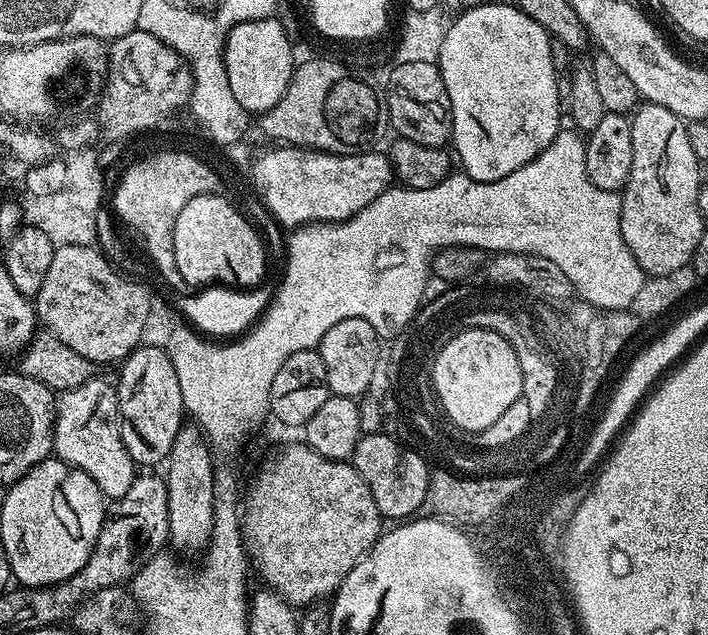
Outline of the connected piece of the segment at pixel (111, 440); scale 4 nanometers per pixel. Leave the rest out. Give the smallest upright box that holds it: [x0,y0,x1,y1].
[52,378,138,501]

